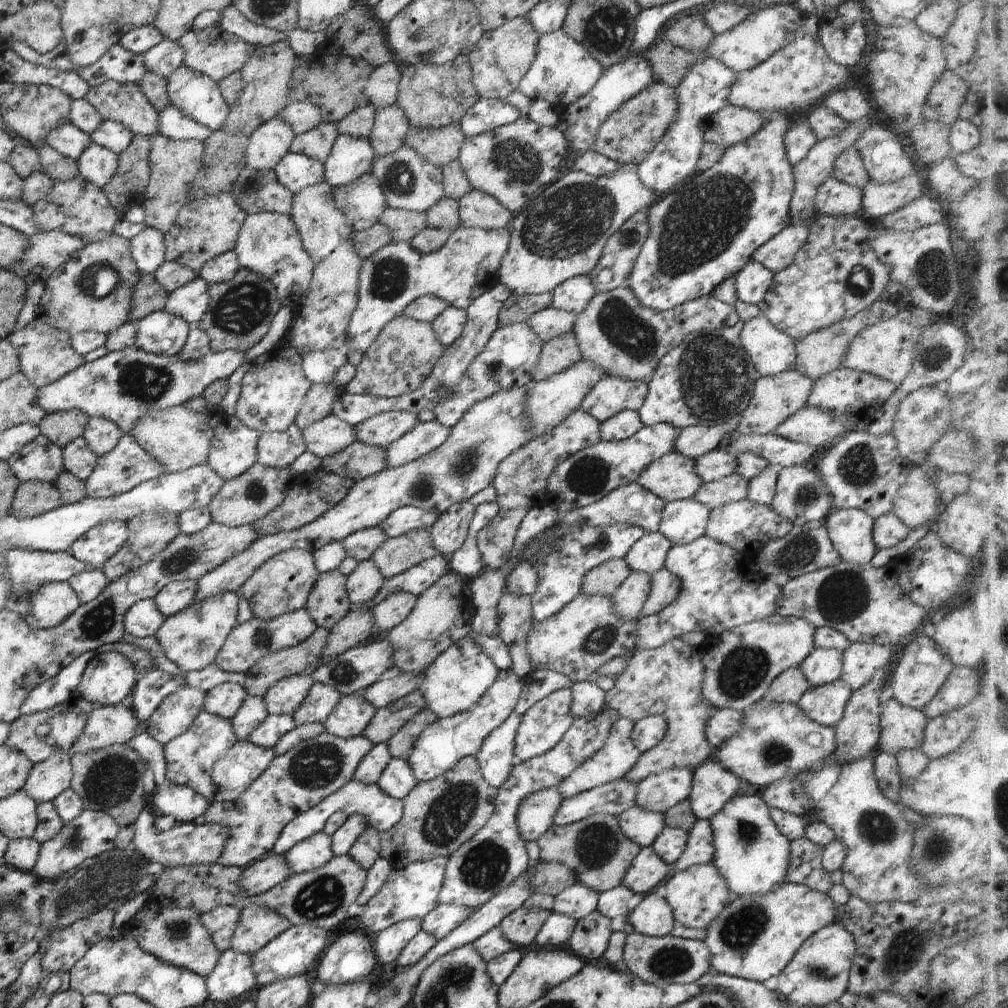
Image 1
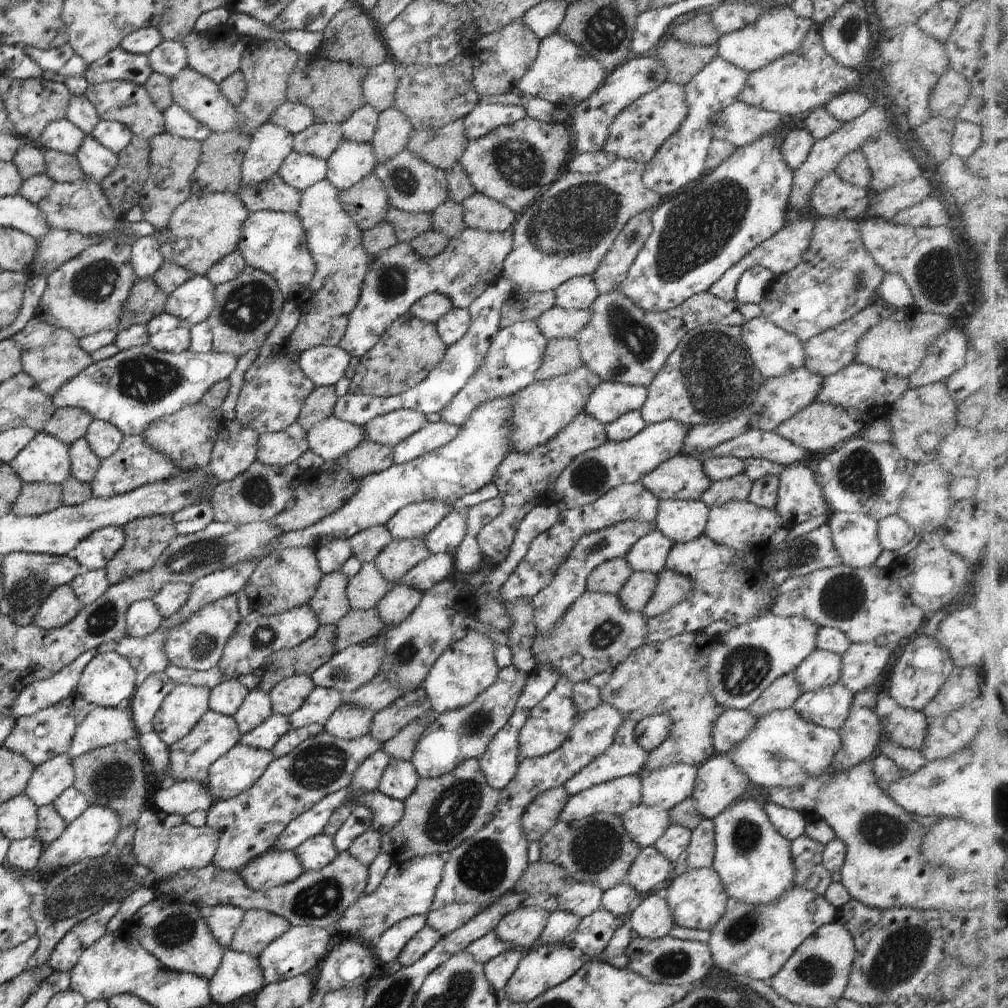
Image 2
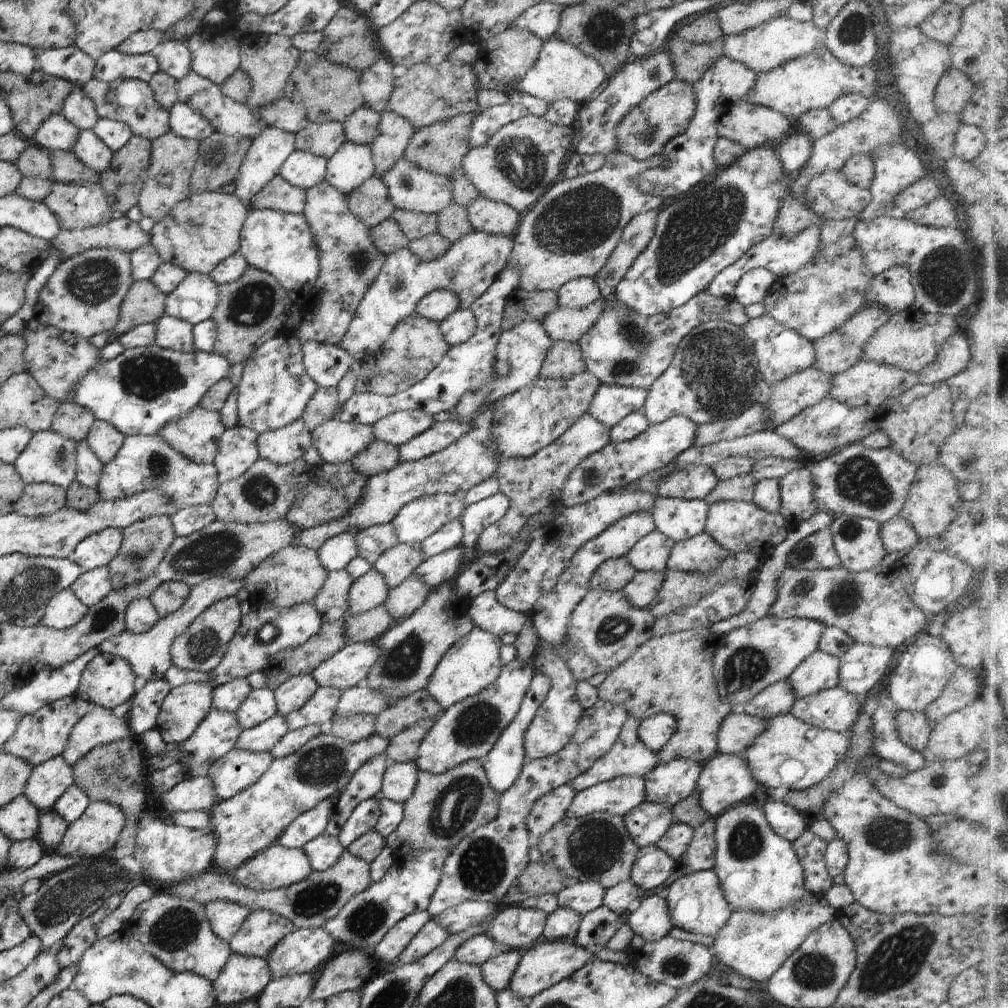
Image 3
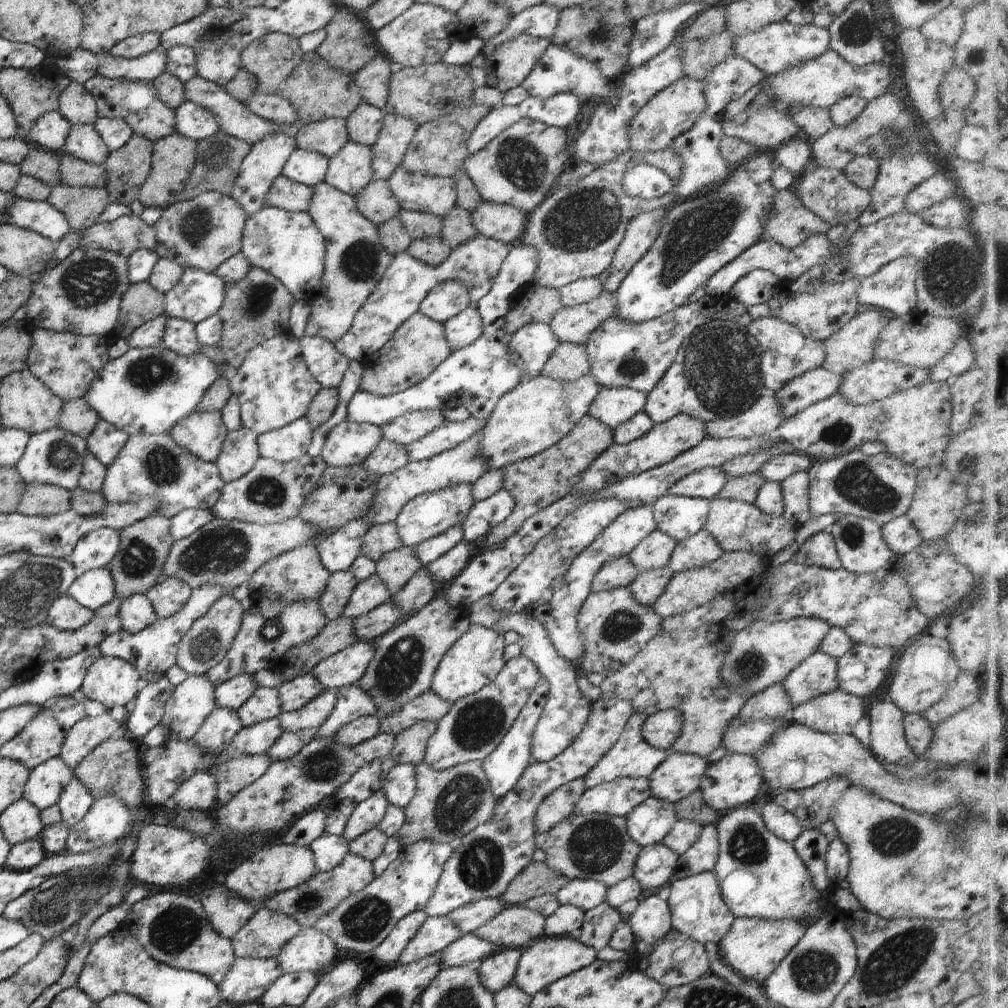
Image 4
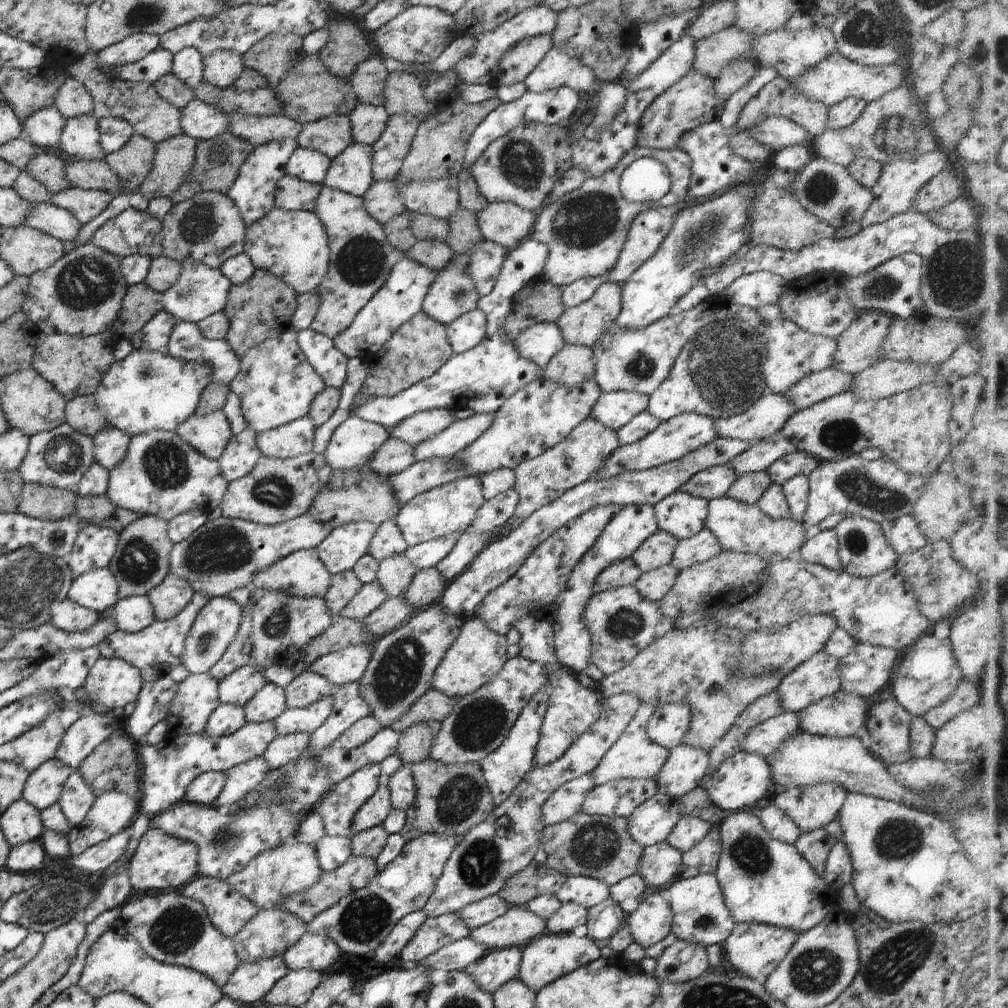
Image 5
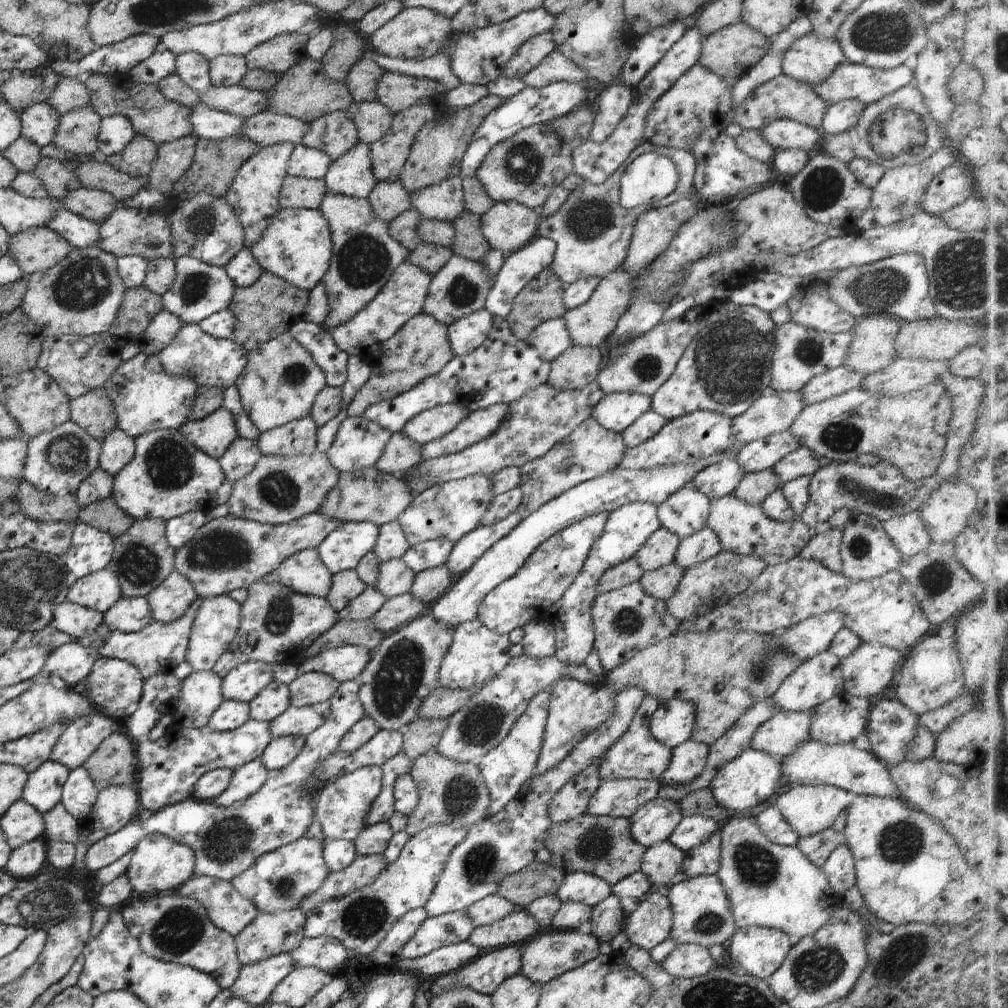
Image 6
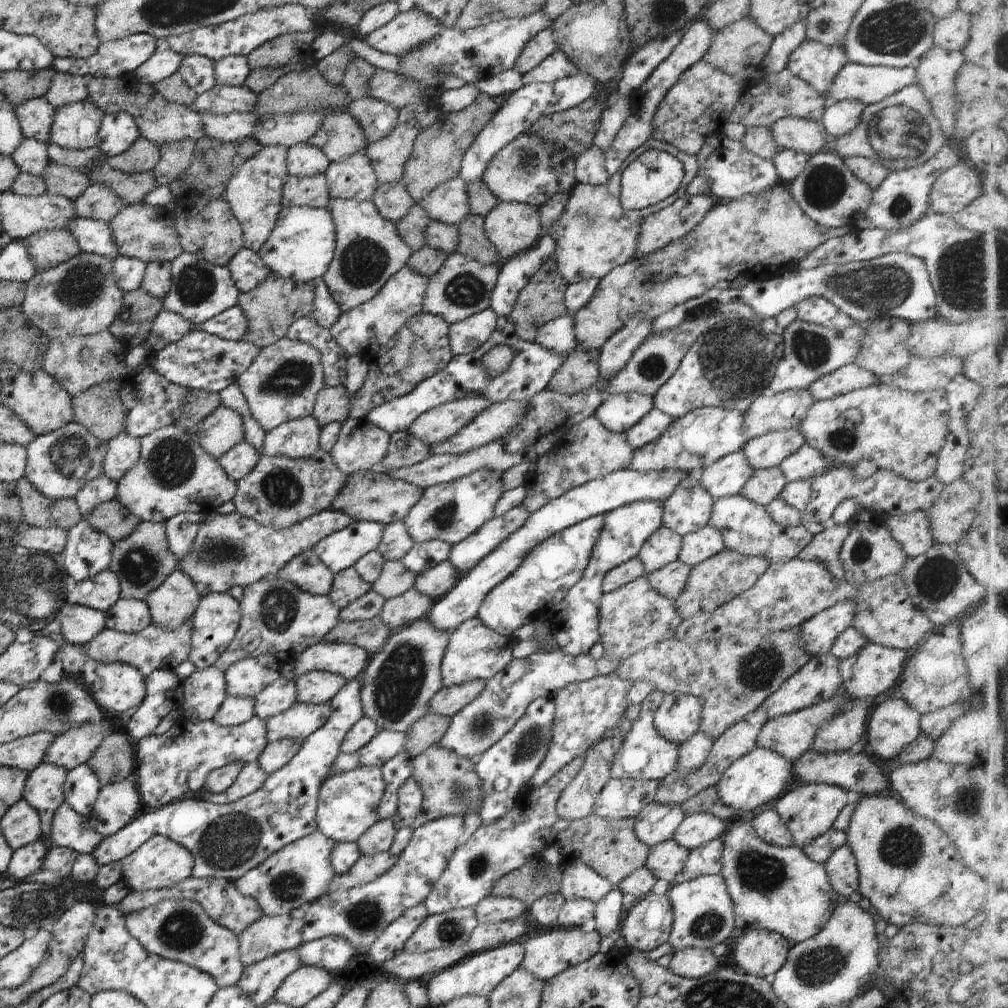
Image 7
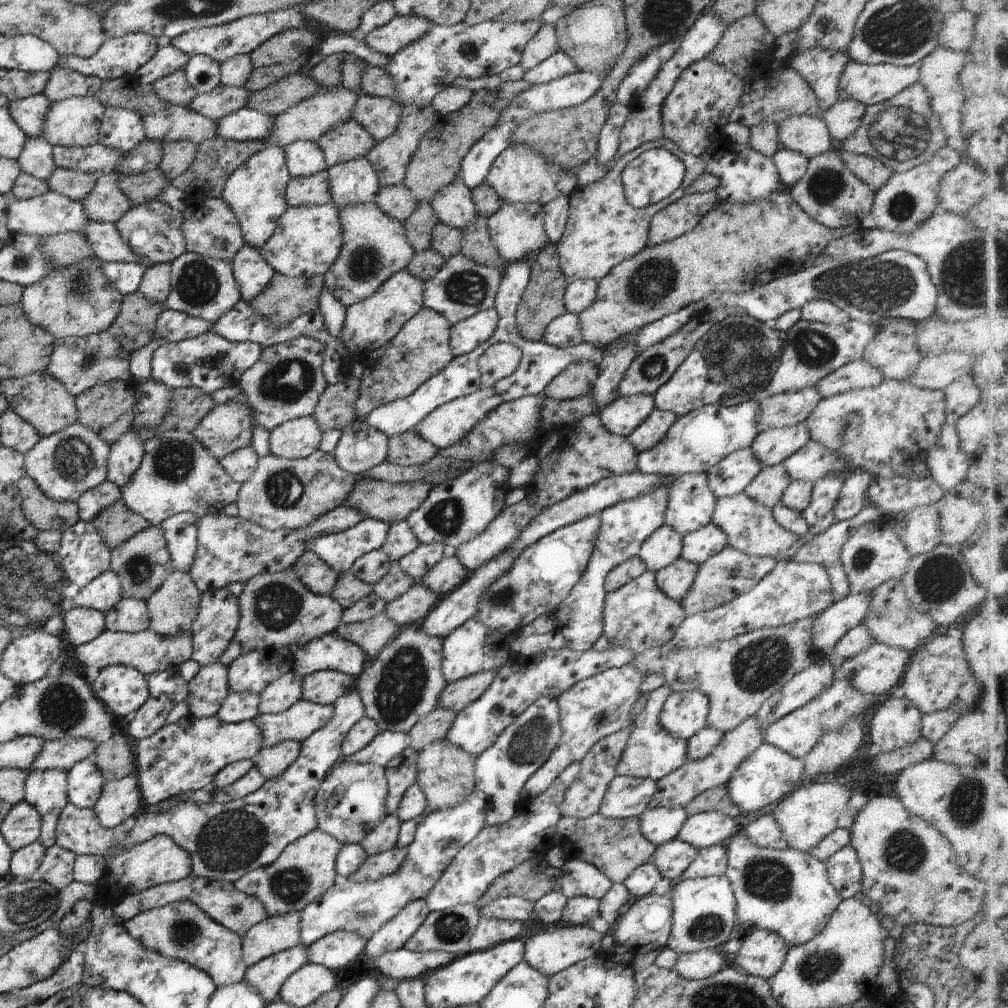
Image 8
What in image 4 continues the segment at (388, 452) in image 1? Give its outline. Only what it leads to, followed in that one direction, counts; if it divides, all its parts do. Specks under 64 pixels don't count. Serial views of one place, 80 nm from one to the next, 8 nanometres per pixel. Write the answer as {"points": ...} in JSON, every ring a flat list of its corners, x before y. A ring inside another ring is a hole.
{"points":[[469,417,461,422,446,421,422,438,405,446,410,461,421,461,449,451,467,441,476,431,482,431,487,421]]}

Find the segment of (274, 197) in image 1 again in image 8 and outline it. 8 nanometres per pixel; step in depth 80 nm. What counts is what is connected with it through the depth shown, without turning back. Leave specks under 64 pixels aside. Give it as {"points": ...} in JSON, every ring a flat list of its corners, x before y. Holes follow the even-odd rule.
{"points":[[327,168,309,177,291,177,286,187,285,201,289,207,332,203]]}

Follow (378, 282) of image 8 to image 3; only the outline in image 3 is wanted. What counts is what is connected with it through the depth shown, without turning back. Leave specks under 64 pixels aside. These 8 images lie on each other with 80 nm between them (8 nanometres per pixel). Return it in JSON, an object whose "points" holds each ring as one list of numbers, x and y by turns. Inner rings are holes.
{"points":[[325,180,307,190,302,214,308,221,313,241,320,252,320,272,312,300,308,300,310,304,306,304,300,324,292,331,300,342,316,341,338,345,369,284,380,272,385,255,376,250,369,226,349,211,347,195]]}

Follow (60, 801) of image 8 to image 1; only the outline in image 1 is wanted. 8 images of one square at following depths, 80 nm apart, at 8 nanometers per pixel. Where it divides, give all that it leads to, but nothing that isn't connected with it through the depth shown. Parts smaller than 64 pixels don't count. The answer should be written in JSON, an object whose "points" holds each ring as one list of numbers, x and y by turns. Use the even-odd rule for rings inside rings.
{"points":[[58,751,32,765,23,789,37,803,51,801,71,788,72,777,71,756,66,751]]}

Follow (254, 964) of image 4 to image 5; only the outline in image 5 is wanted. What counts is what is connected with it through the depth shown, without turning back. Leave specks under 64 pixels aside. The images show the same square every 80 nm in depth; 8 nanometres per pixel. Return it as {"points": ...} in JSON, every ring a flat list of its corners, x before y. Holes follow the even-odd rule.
{"points":[[283,957,241,962,221,991,224,997,230,997,242,1006,262,1004,264,996,288,971]]}

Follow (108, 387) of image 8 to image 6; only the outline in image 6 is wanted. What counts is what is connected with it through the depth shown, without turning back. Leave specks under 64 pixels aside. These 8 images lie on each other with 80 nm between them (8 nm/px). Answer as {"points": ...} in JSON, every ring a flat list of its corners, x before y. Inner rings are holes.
{"points":[[102,386,97,389,92,389,82,396,71,399,69,402,70,421,78,424,92,438,103,440,103,438,114,429,117,428,117,416,115,415,113,404,107,397,106,389]]}

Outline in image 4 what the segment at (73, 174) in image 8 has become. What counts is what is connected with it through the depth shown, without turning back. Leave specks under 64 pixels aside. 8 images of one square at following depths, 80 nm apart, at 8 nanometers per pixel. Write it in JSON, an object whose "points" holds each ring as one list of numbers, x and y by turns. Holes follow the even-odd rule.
{"points":[[33,145,29,155,20,164,22,175,33,176,51,188,58,183,61,184,58,167,59,158,52,154,52,151]]}

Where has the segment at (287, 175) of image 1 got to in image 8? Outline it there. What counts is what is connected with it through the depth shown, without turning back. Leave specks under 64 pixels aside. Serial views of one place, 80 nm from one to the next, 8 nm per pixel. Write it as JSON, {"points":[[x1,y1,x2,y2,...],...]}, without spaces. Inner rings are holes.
{"points":[[296,141,282,150,292,177,309,177,328,167,322,149,315,142]]}

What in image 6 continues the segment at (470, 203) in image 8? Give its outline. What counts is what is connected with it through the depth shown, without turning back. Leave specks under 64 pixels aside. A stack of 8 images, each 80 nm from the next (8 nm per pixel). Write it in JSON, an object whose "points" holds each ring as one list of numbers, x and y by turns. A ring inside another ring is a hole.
{"points":[[450,177,438,185,412,191,409,201,422,218,453,222,465,210,462,177]]}

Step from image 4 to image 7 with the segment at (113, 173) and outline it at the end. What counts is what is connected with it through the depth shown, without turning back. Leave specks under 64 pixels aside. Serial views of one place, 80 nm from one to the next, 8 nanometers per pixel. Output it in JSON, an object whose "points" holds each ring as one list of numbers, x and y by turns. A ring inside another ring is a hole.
{"points":[[142,136,134,141,126,152,109,157,105,164,125,173,145,173,151,171,160,158,159,145]]}

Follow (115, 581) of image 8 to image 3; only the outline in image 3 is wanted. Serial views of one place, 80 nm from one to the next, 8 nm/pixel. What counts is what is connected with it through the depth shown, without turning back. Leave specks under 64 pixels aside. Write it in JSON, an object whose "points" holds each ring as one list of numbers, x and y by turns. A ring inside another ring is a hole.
{"points":[[108,567,95,568,82,573,70,589,87,607,100,602,113,589]]}

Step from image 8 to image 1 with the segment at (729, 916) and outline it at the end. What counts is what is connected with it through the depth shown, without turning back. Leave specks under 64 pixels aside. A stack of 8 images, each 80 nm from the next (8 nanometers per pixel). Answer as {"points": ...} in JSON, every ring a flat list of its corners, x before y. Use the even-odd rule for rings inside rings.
{"points":[[714,861,706,864,692,865,683,871,678,871,672,874,666,885,664,885,664,892,660,890,660,894,664,894,664,899,672,907,673,917,677,924,682,924,690,928,704,928,707,929,708,925,714,920,724,907,729,903,731,890,728,888,727,882,724,877,718,872,717,866]]}

